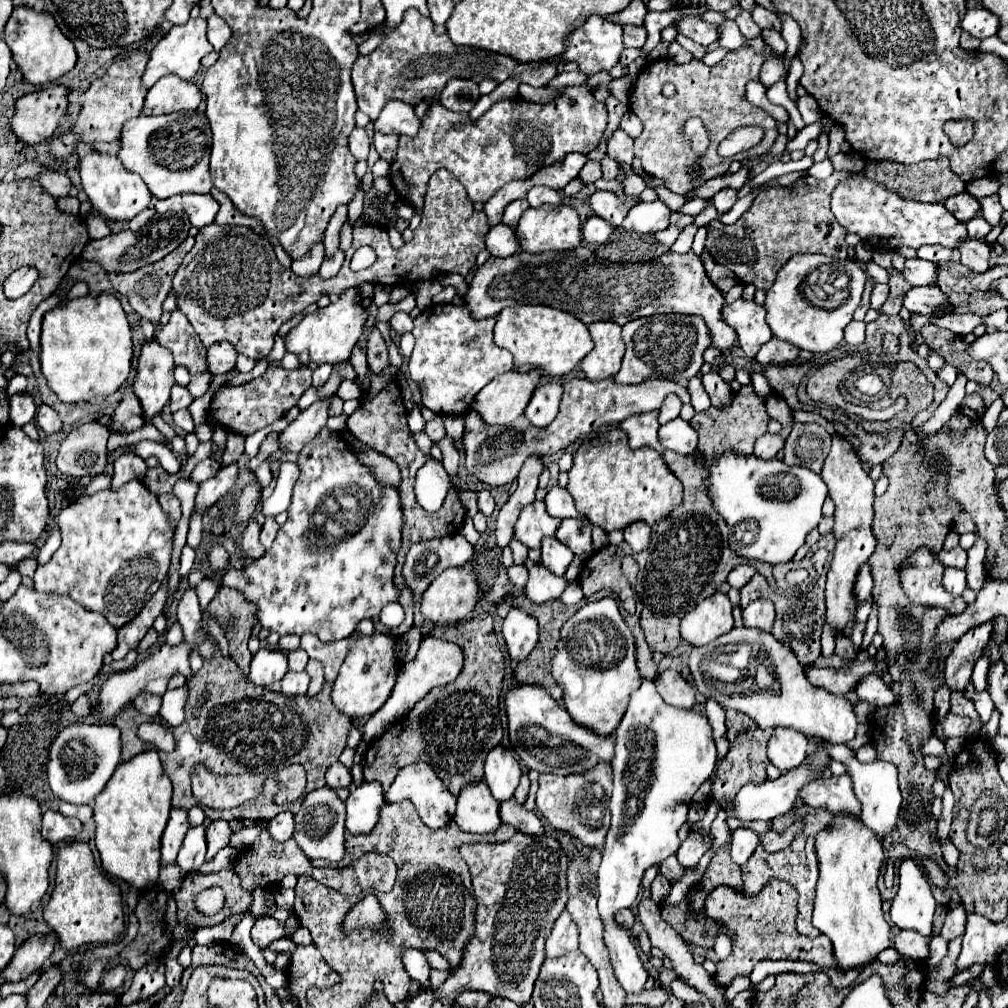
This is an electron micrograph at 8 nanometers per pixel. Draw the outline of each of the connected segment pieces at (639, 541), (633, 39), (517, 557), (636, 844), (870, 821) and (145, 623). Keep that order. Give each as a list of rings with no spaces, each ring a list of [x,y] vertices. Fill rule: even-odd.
[[[632,523],[624,529],[624,541],[632,547],[634,553],[640,553],[648,547],[648,541],[650,541],[650,525],[648,523]]]
[[[623,27],[623,43],[625,48],[641,49],[646,43],[646,29],[644,27]]]
[[[512,539],[512,541],[510,541],[510,549],[512,549],[512,553],[514,553],[514,563],[516,563],[516,565],[522,565],[522,563],[526,561],[526,557],[528,557],[528,547],[524,547],[520,541]]]
[[[642,681],[640,689],[630,695],[628,709],[614,731],[614,791],[610,797],[612,825],[604,841],[604,855],[598,869],[597,907],[604,923],[604,943],[610,949],[610,963],[614,975],[626,993],[642,993],[648,973],[638,957],[630,933],[616,925],[614,913],[618,909],[630,909],[638,897],[644,871],[650,865],[662,863],[666,857],[674,855],[680,847],[678,829],[688,819],[688,807],[692,803],[698,787],[714,775],[716,769],[716,743],[712,739],[712,727],[706,715],[694,709],[676,709],[662,701],[652,681]],[[632,729],[652,729],[654,733],[654,765],[652,779],[646,785],[646,795],[640,801],[640,811],[634,817],[626,815],[628,797],[628,775],[624,775],[626,763],[632,753]]]
[[[814,737],[814,743],[818,747],[828,747],[828,753],[832,755],[832,759],[842,759],[848,765],[848,773],[852,777],[856,799],[860,799],[860,805],[862,805],[862,813],[860,813],[862,823],[866,827],[870,827],[872,831],[876,831],[876,835],[880,839],[884,835],[888,835],[896,827],[896,819],[898,819],[898,811],[900,811],[900,803],[902,803],[896,767],[892,763],[880,761],[880,759],[876,759],[872,763],[860,763],[856,757],[852,757],[852,751],[846,749],[846,745],[832,745],[828,741],[822,741],[820,737]]]
[[[168,577],[164,579],[160,591],[156,591],[156,595],[152,595],[152,599],[140,611],[140,615],[132,623],[128,623],[128,625],[124,625],[124,627],[118,629],[118,647],[114,649],[112,659],[122,659],[130,649],[138,647],[140,639],[152,627],[152,623],[156,621],[156,617],[162,613],[166,597],[168,597]]]

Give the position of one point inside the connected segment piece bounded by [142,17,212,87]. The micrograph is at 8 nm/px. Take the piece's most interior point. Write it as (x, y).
(178, 53)

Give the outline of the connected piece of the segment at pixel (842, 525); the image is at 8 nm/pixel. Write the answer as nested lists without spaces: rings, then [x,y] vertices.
[[[842,435],[832,437],[832,449],[824,461],[822,479],[828,485],[828,495],[834,501],[834,527],[832,533],[836,537],[836,551],[830,563],[830,571],[826,575],[825,604],[826,621],[836,633],[844,633],[856,615],[856,597],[854,597],[854,581],[858,575],[858,567],[868,561],[868,557],[876,549],[876,539],[872,535],[872,501],[874,501],[874,481],[860,467],[854,447]]]

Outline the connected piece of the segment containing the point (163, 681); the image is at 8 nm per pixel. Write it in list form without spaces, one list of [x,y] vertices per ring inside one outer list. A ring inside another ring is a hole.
[[[182,639],[180,645],[162,643],[162,645],[158,645],[144,661],[136,663],[132,669],[110,675],[110,677],[104,681],[102,691],[100,691],[96,719],[110,719],[110,717],[114,717],[116,713],[120,713],[120,709],[122,709],[126,703],[134,701],[136,695],[140,695],[140,693],[164,695],[166,685],[168,685],[168,679],[170,679],[172,675],[176,675],[176,673],[180,673],[180,675],[184,675],[184,677],[190,679],[190,677],[192,677],[192,671],[190,665],[188,665],[188,657],[190,657],[190,651],[188,651],[188,641],[186,641],[186,639]]]

